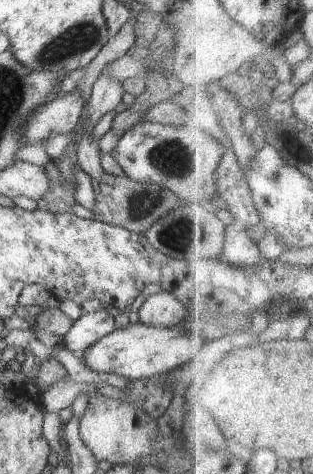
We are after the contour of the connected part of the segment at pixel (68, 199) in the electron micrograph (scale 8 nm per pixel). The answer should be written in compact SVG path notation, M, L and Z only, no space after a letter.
M48 161L48 165L42 167L42 171L46 171L48 175L50 189L48 193L44 193L44 197L37 200L37 209L44 209L48 213L66 213L66 205L72 209L74 187L64 181L55 161Z

